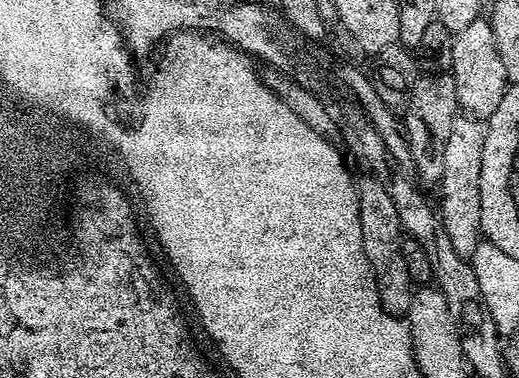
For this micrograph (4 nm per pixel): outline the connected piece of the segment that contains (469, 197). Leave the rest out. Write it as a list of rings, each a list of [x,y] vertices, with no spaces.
[[[471,118],[456,119],[449,138],[443,145],[445,148],[445,166],[441,181],[441,189],[443,188],[441,219],[449,242],[453,242],[453,250],[457,250],[457,254],[464,258],[470,258],[481,243],[481,150],[483,149],[484,129],[480,125],[478,128],[474,123],[478,124]]]

